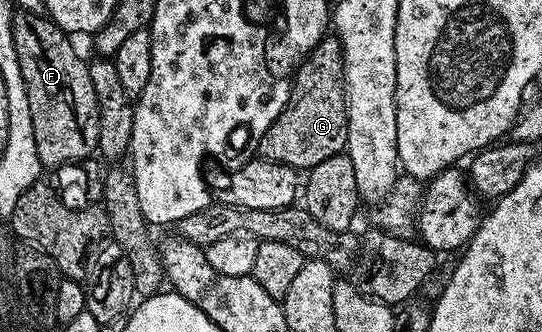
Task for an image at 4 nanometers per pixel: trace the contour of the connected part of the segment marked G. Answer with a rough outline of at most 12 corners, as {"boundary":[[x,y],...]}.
{"boundary":[[342,42],[293,72],[261,158],[309,169],[348,141]]}

